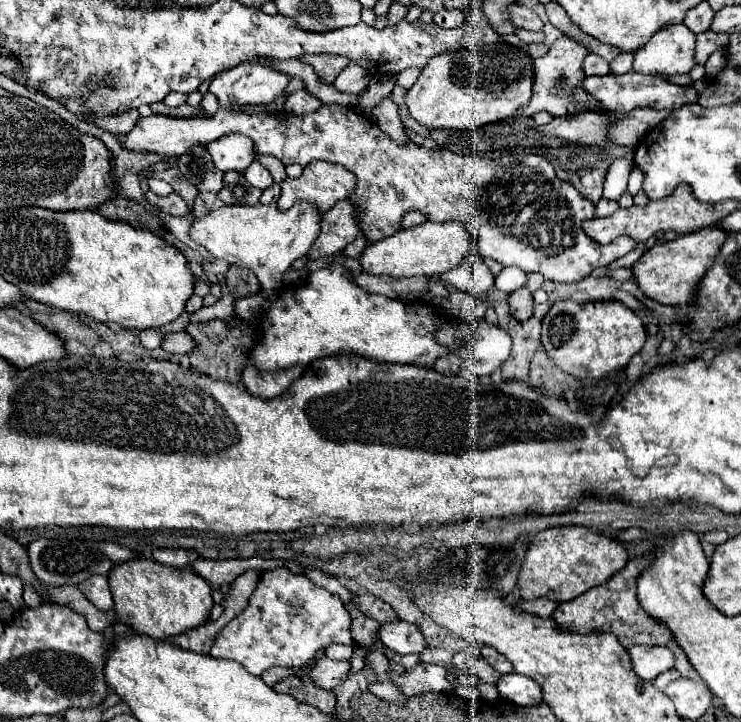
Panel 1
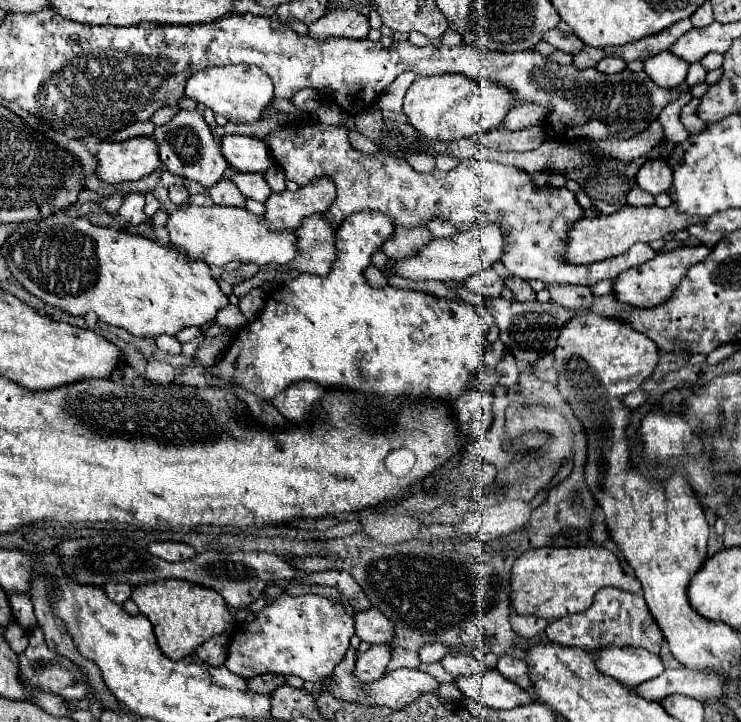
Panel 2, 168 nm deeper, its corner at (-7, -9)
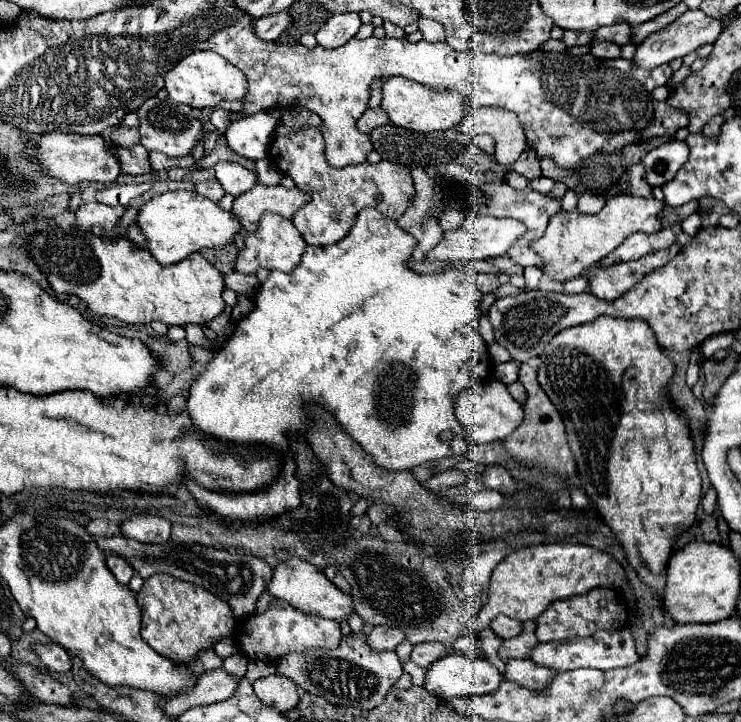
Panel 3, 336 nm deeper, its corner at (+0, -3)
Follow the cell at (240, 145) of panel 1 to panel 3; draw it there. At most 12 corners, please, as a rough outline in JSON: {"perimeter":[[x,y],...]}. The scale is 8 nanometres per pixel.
{"perimeter":[[277,109],[245,115],[225,139],[235,153],[259,161],[279,123]]}

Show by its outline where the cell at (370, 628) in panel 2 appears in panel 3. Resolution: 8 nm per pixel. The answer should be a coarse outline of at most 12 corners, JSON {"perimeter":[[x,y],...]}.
{"perimeter":[[299,557],[273,569],[269,593],[303,613],[353,613],[321,569]]}

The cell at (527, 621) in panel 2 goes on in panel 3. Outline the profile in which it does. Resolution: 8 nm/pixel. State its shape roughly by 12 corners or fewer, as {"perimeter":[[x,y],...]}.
{"perimeter":[[497,615],[489,627],[501,639],[521,633],[521,621]]}

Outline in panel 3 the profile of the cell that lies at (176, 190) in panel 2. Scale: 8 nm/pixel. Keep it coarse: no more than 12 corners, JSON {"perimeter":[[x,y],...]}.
{"perimeter":[[141,143],[133,149],[113,145],[121,173],[151,173],[149,153]]}

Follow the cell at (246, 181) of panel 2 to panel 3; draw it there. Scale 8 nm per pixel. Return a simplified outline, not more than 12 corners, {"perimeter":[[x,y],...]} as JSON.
{"perimeter":[[217,163],[217,181],[233,197],[257,183],[239,163]]}

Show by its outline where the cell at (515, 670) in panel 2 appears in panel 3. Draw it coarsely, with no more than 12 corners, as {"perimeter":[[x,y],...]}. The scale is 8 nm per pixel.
{"perimeter":[[509,659],[505,679],[541,693],[555,671],[529,659]]}

